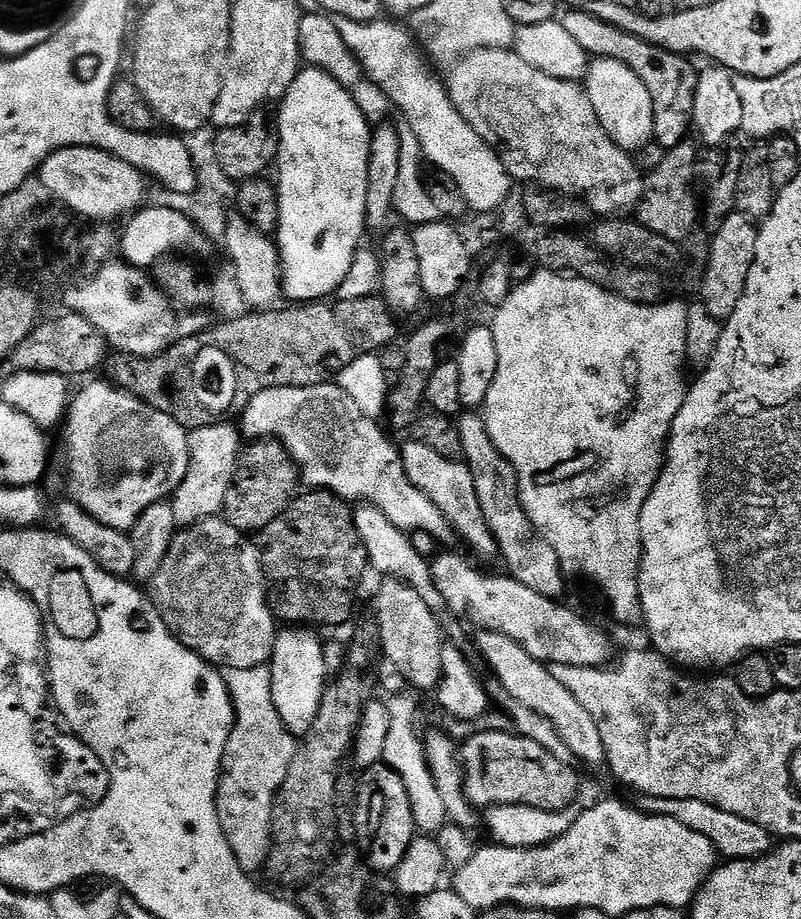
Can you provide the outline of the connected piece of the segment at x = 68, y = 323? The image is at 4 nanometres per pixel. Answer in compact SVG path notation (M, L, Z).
M67 314L52 320L49 324L37 323L36 328L14 350L14 354L8 360L7 367L13 373L17 372L51 372L65 378L72 376L91 377L92 371L99 369L110 355L110 345L103 334L86 319L85 316Z

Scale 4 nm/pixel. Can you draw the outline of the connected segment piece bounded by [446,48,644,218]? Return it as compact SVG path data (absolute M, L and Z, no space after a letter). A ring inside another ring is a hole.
M483 48L477 52L471 52L468 56L464 56L451 65L449 72L452 73L446 76L446 87L458 114L462 114L462 118L466 118L466 122L470 122L470 126L474 126L477 134L500 155L500 161L506 166L506 170L513 181L525 180L526 183L530 184L528 186L539 186L541 189L547 189L550 192L561 192L566 196L583 200L585 204L589 205L591 211L600 218L628 218L635 213L644 193L644 176L642 172L636 169L636 164L632 161L633 157L623 148L619 148L606 134L602 122L598 122L598 114L594 114L594 106L590 106L590 98L587 92L577 81L563 80L562 78L554 78L550 74L542 74L542 70L530 66L530 62L526 62L514 50L507 48Z

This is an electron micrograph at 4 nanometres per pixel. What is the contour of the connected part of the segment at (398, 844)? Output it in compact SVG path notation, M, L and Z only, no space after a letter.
M383 762L363 769L358 781L356 828L358 841L368 840L363 852L366 863L377 874L395 873L412 840L418 835L410 798L399 774Z

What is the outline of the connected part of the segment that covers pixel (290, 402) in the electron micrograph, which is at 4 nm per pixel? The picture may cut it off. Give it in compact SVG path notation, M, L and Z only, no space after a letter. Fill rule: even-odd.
M338 383L319 384L313 388L271 388L258 394L248 403L248 409L242 414L242 432L249 441L279 441L283 451L291 457L299 468L299 479L312 490L332 492L345 502L360 500L365 505L377 508L403 532L415 534L425 532L433 536L438 543L444 544L453 539L454 533L448 519L410 482L400 457L401 449L388 441L388 436L379 428L377 421L358 410L357 403L342 390Z

